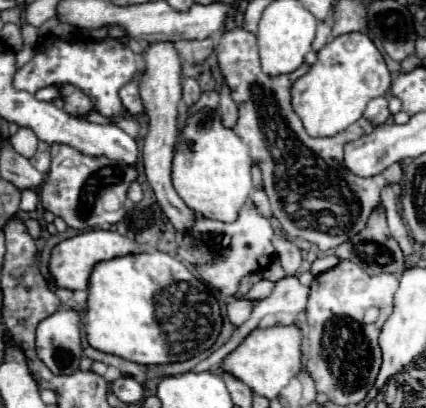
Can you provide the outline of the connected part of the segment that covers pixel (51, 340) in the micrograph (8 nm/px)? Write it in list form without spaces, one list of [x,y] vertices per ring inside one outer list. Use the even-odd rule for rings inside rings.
[[[60,308],[36,328],[36,354],[54,374],[74,374],[82,358],[80,312]]]

